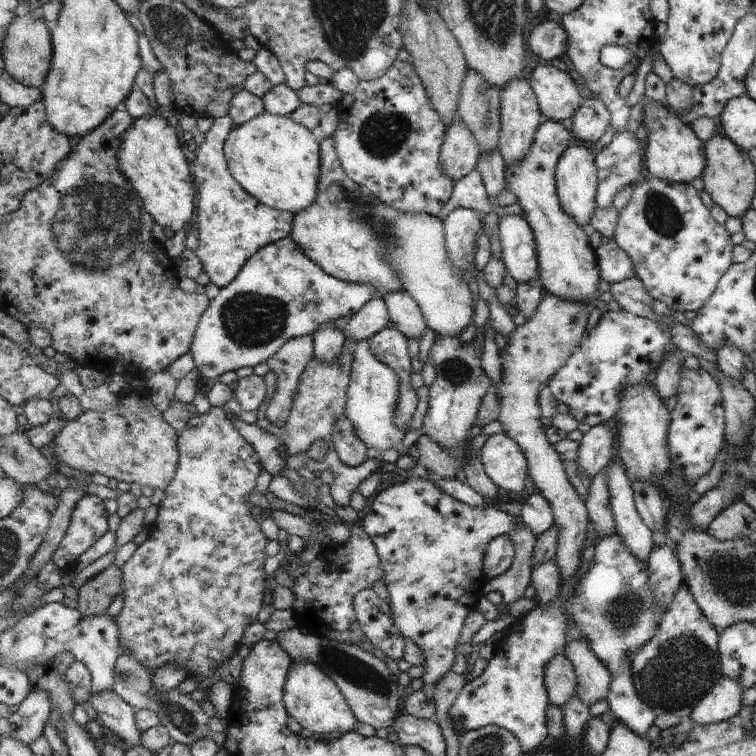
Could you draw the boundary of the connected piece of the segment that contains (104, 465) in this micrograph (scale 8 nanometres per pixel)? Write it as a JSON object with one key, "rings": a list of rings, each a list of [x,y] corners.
{"rings":[[[146,391],[128,392],[121,406],[109,412],[79,415],[55,437],[53,453],[61,462],[85,474],[103,474],[119,482],[138,484],[163,491],[174,481],[181,458],[179,434],[157,410]]]}

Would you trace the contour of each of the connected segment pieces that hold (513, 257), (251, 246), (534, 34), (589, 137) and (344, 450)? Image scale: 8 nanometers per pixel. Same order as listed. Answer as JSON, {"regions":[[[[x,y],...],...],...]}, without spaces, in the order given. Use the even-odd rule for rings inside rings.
{"regions":[[[[508,214],[500,218],[501,259],[520,284],[529,284],[539,277],[537,240],[523,214]]],[[[230,115],[215,119],[211,130],[205,135],[205,142],[197,148],[194,160],[195,186],[199,189],[196,214],[199,242],[196,252],[204,272],[220,289],[235,282],[243,266],[259,250],[293,235],[294,230],[294,214],[275,210],[266,203],[259,202],[231,174],[224,148],[235,126]]],[[[546,20],[531,31],[528,46],[543,60],[552,61],[568,54],[570,35],[562,24],[558,24],[555,20]]],[[[595,97],[588,99],[572,118],[573,137],[581,142],[597,142],[610,126],[610,110]]],[[[346,416],[335,424],[333,440],[337,454],[345,466],[355,468],[369,458],[369,447],[356,435],[355,424]]]]}

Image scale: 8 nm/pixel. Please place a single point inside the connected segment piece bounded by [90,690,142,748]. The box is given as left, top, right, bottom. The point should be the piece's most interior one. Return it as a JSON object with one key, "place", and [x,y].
{"place":[113,712]}

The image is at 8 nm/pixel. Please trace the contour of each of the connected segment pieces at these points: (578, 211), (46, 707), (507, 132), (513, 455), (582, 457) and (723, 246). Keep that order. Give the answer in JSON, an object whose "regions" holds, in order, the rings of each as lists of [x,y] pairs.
{"regions":[[[[573,142],[559,160],[556,182],[563,210],[567,210],[567,214],[571,214],[571,218],[575,218],[579,226],[590,231],[591,218],[594,217],[595,210],[598,208],[596,196],[599,177],[596,155],[589,148]]],[[[45,690],[30,691],[22,703],[15,707],[15,714],[11,716],[10,722],[15,726],[11,736],[19,738],[27,746],[33,744],[43,734],[53,707],[49,692],[45,692]]],[[[519,78],[519,80],[509,82],[507,86],[503,86],[500,90],[502,94],[503,128],[498,150],[501,150],[501,154],[505,158],[505,164],[513,166],[517,162],[521,162],[530,153],[538,128],[547,118],[542,113],[530,81]]],[[[505,433],[489,436],[478,453],[488,475],[509,494],[521,494],[527,488],[529,464],[521,446]]],[[[606,425],[591,427],[581,440],[579,460],[576,460],[581,472],[590,479],[613,462],[613,436]]],[[[643,168],[642,180],[639,184],[634,186],[633,193],[628,204],[618,214],[619,220],[617,228],[615,228],[614,241],[619,243],[619,246],[629,254],[629,258],[635,263],[635,272],[637,272],[638,279],[645,285],[647,292],[653,296],[653,299],[664,302],[668,308],[675,315],[679,315],[681,312],[697,312],[703,305],[709,300],[711,293],[717,288],[717,281],[723,276],[727,268],[731,266],[733,260],[729,260],[729,254],[731,254],[731,242],[729,242],[729,234],[725,232],[724,226],[720,224],[711,214],[707,207],[701,204],[699,200],[698,191],[690,183],[681,182],[669,182],[665,178],[657,178],[653,176],[647,168]]]]}

